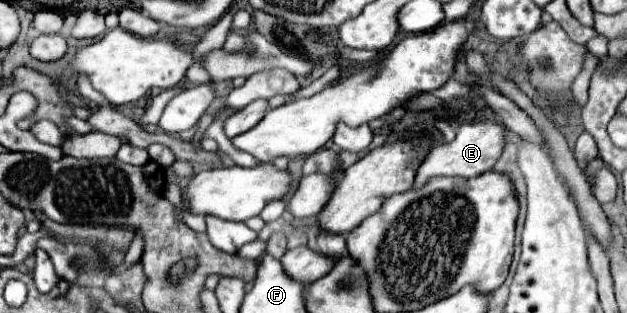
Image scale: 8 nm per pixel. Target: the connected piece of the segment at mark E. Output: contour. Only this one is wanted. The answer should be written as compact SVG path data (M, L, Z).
M465 122L457 128L457 138L449 144L437 144L417 170L413 188L421 188L433 176L461 176L473 178L495 166L505 148L505 126L493 122Z

